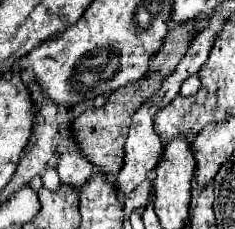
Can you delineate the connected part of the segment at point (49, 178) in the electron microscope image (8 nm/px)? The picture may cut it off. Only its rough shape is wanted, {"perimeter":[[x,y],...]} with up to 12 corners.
{"perimeter":[[53,164],[43,174],[43,186],[59,188],[59,176]]}

